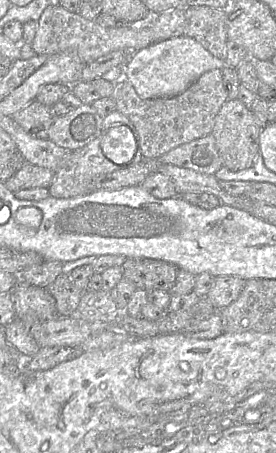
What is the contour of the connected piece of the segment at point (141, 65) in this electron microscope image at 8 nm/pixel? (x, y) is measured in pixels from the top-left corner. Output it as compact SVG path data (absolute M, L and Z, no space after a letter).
M189 36L155 41L134 52L124 63L124 77L142 99L170 98L183 93L202 74L223 69L224 61L214 57L199 42Z

